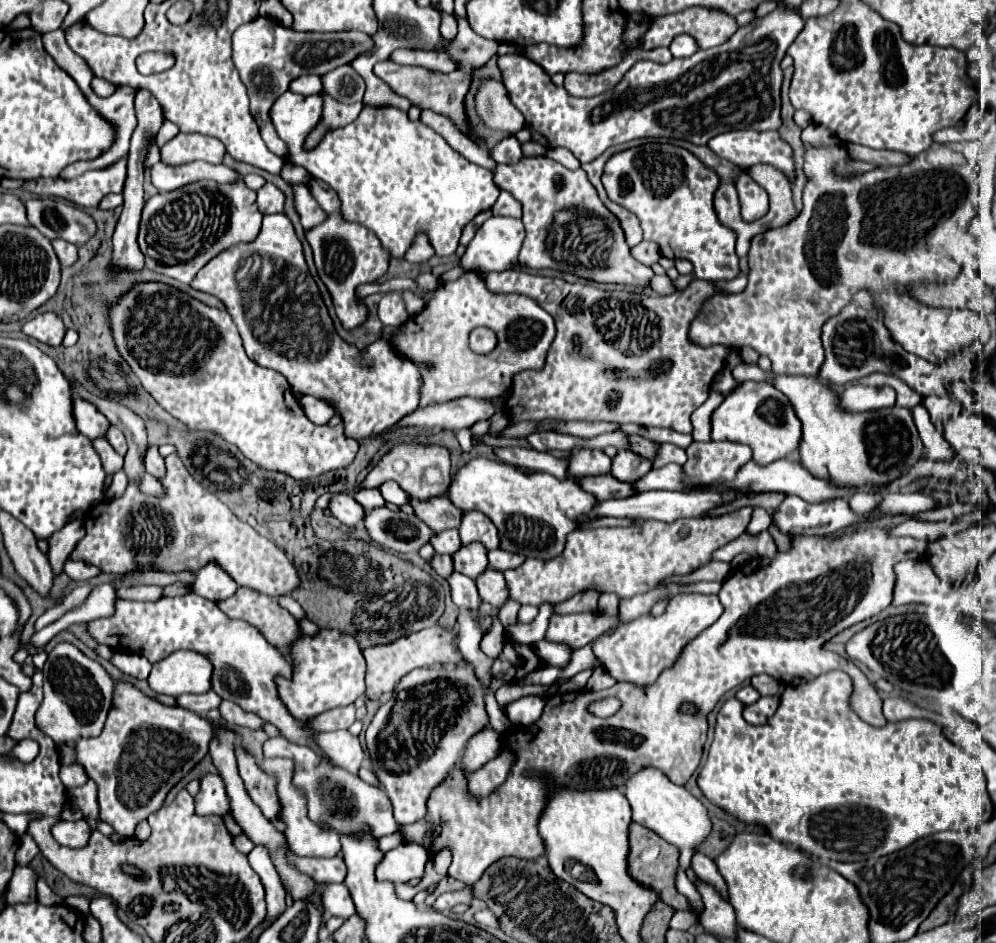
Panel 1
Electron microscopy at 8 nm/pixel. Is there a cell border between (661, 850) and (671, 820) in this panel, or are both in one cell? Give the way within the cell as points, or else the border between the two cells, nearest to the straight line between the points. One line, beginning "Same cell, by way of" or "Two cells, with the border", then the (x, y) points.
Two cells, with the border (633, 821), (653, 830), (658, 836), (678, 847), (680, 857), (677, 874), (675, 875), (675, 885), (679, 894), (682, 894), (687, 899)

